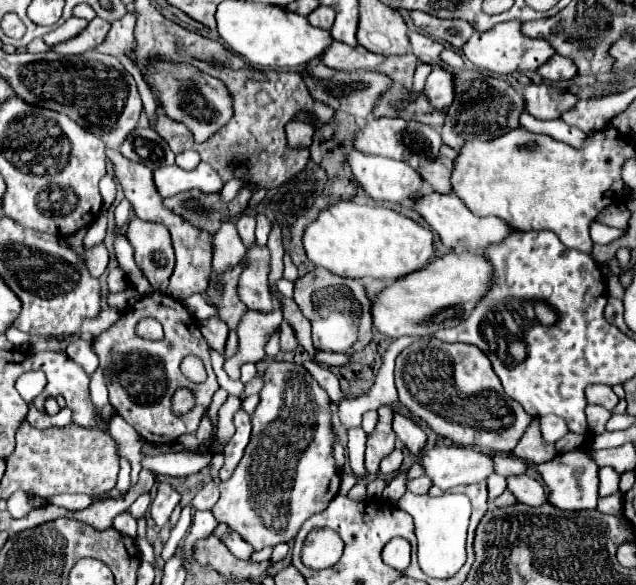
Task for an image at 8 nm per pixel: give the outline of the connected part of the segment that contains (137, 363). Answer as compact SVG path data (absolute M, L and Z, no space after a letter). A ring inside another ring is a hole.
M155 291L141 297L117 319L115 325L111 325L93 341L93 351L99 357L99 367L105 371L107 377L109 403L147 443L173 443L175 439L179 439L179 435L195 433L203 411L211 403L215 389L219 389L209 361L209 345L195 325L195 317L183 307L181 301L165 293L159 295ZM143 317L153 317L163 325L163 341L143 341L135 335L135 325ZM185 355L197 355L203 359L207 369L205 383L191 383L187 377L181 375L179 363ZM181 387L187 387L193 393L195 407L185 415L175 415L171 411L171 399L173 393Z

